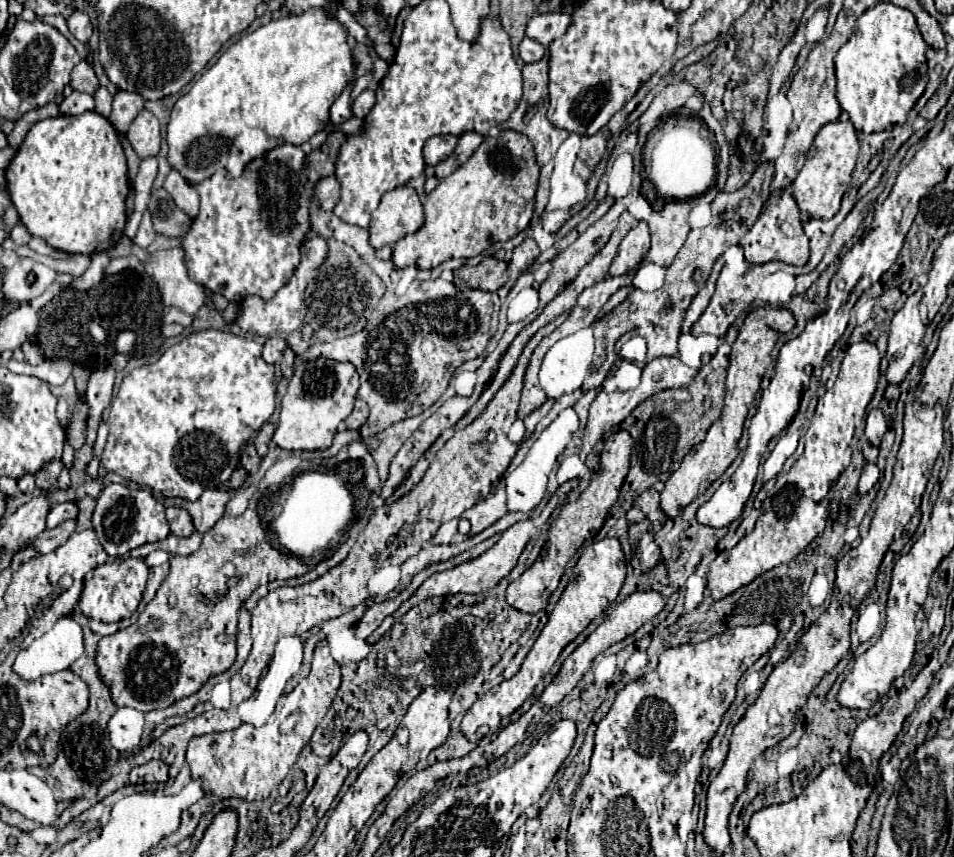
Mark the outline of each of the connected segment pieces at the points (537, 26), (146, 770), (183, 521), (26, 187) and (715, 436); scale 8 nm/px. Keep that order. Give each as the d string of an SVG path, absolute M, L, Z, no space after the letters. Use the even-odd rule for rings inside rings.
M569 13L537 15L527 25L527 37L535 39L543 45L549 45L551 41L559 39L559 35L563 35L563 31L567 31L569 25L571 25L571 15Z
M149 761L141 767L135 767L129 774L131 784L137 784L141 781L155 781L157 783L165 783L167 781L167 765L163 761Z
M167 507L167 521L171 525L171 533L177 537L189 537L193 533L191 515L179 507Z
M85 111L75 117L59 115L35 123L5 169L5 179L9 197L27 231L33 237L45 239L45 243L53 249L91 255L97 249L107 251L123 237L123 227L127 221L125 199L129 193L127 159L115 127L109 119L95 111Z
M759 307L759 309L753 309L741 329L739 329L739 335L733 343L733 349L731 349L731 355L729 355L729 371L727 371L727 393L725 393L725 407L723 407L723 413L719 417L719 421L715 421L705 437L703 443L695 445L687 455L685 459L681 461L679 469L667 479L665 483L665 489L661 491L661 511L667 515L667 517L677 517L697 495L705 493L707 487L719 479L725 469L733 463L733 459L737 457L737 443L739 443L739 437L741 437L741 431L743 431L743 423L745 423L745 417L749 413L749 407L753 405L753 399L755 399L755 393L759 391L759 385L761 385L761 379L769 367L769 363L773 361L771 359L771 351L779 339L781 333L789 333L791 329L795 327L795 317L791 315L791 311L787 309L765 309L765 307Z

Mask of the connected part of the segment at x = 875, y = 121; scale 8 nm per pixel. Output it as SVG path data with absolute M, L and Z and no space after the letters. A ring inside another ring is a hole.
M879 3L857 19L857 35L835 55L837 101L841 109L849 113L849 119L861 133L903 125L927 85L927 43L917 29L913 13L893 3Z

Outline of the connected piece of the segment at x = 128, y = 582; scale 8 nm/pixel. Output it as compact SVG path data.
M127 557L127 559L117 559L113 563L99 565L93 571L93 575L85 581L79 609L87 617L97 619L97 621L105 621L105 623L115 623L125 617L131 617L143 597L147 577L149 577L149 567L145 565L143 559Z

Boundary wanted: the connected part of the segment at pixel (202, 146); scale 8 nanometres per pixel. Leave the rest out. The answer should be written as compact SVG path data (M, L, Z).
M309 9L303 15L287 15L269 21L257 31L235 41L219 61L205 71L193 87L179 97L167 123L167 161L197 187L199 181L225 169L229 177L239 177L247 163L275 149L281 143L301 145L329 121L329 107L353 79L353 47L347 29L329 19L321 9Z

